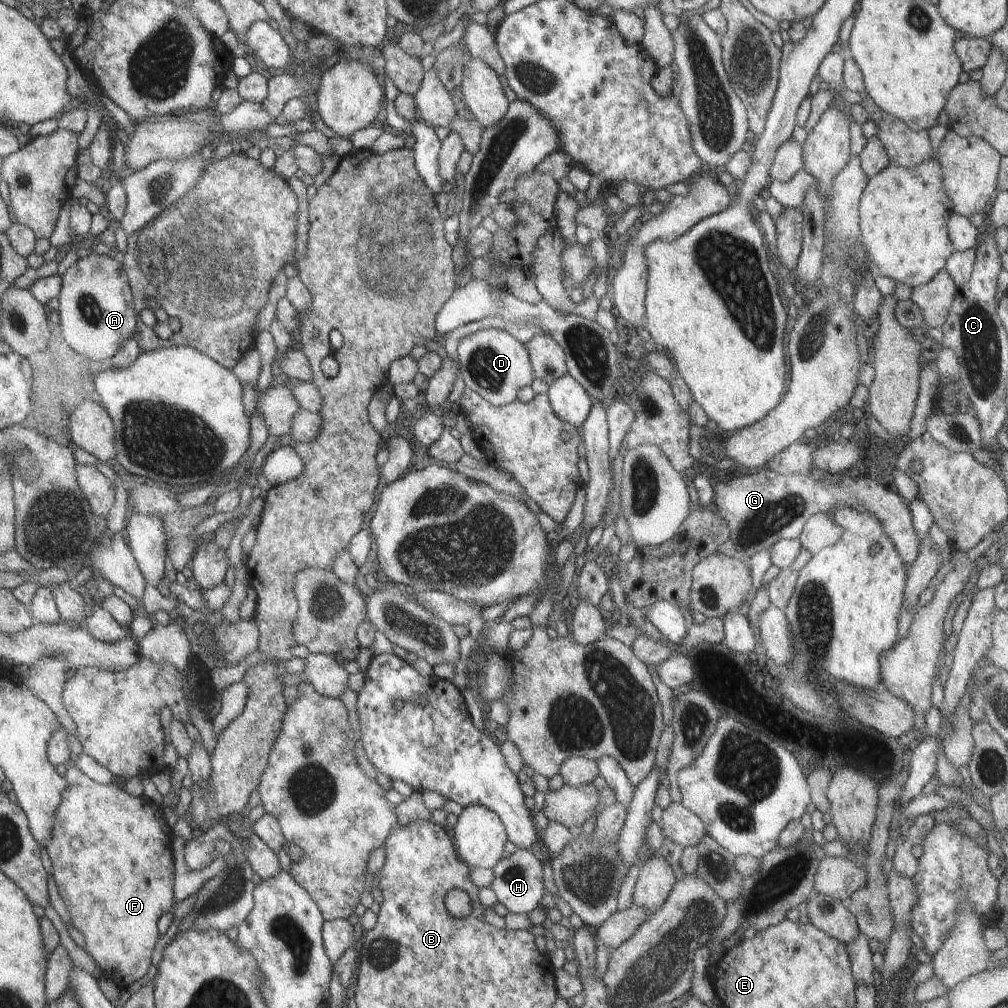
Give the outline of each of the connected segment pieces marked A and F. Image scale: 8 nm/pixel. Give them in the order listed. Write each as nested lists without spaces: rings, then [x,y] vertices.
[[[96,251],[79,258],[61,276],[58,297],[60,324],[58,330],[66,344],[90,360],[110,360],[127,340],[137,337],[131,286],[119,259]]]
[[[66,766],[64,770],[67,788],[61,794],[61,801],[55,810],[54,820],[52,823],[52,834],[46,844],[46,850],[52,861],[52,875],[55,878],[58,892],[62,896],[72,918],[75,928],[80,931],[86,941],[86,951],[100,966],[100,970],[104,976],[110,978],[118,988],[125,989],[134,984],[136,980],[140,980],[146,976],[151,967],[152,952],[154,945],[161,938],[158,933],[158,920],[165,912],[172,910],[172,904],[175,902],[174,877],[175,862],[173,861],[173,852],[171,851],[171,840],[173,832],[167,825],[161,806],[151,801],[146,796],[133,797],[126,793],[125,789],[118,787],[115,783],[103,785],[90,779],[85,773],[82,773],[78,767]]]

